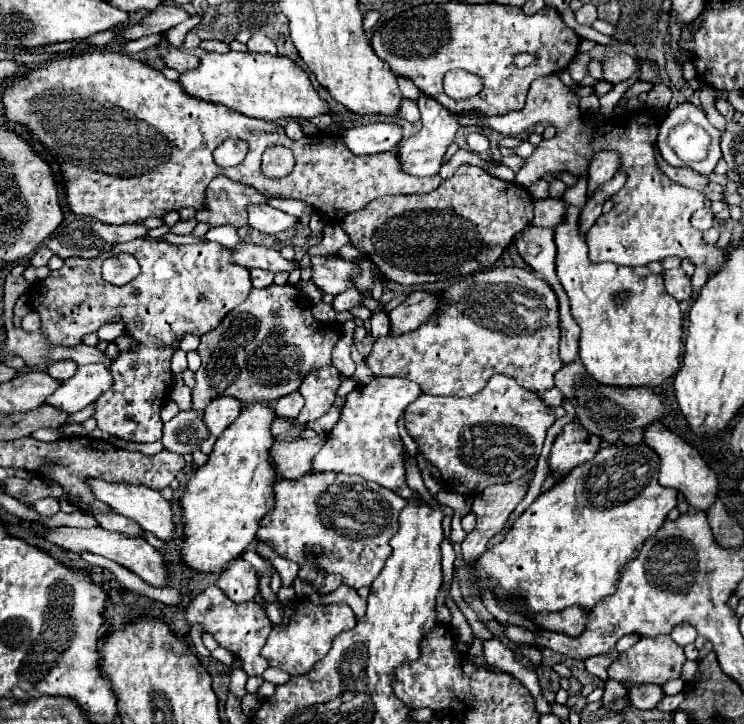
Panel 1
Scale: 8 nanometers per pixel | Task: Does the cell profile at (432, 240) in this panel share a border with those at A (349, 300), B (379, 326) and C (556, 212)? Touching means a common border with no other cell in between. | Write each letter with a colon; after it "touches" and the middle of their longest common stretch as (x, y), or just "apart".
A: apart
B: apart
C: touches (533, 212)

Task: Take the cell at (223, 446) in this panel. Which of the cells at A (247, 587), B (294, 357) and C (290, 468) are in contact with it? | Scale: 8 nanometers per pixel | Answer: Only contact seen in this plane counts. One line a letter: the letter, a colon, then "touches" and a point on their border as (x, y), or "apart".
A: touches (230, 563)
B: touches (258, 400)
C: touches (272, 461)

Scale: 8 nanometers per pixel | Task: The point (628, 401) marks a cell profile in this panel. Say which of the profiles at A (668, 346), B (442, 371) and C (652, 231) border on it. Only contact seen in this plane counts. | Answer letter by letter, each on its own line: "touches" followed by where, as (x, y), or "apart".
A: touches (606, 384)
B: touches (554, 375)
C: apart

